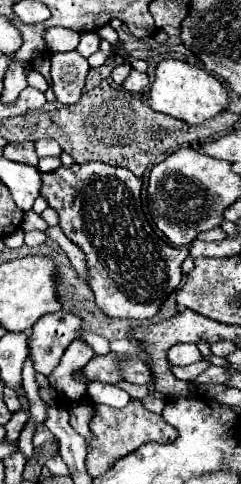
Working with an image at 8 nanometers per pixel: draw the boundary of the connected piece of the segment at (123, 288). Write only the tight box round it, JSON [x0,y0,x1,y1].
[40,163,188,319]

